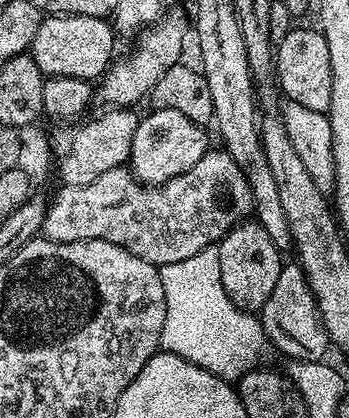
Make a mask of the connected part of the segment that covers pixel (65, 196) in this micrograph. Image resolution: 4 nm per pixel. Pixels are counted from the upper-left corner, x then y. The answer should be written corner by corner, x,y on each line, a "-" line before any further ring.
224,150
206,152
199,162
195,162
195,166
191,166
191,170
171,178
165,184
146,186
128,167
122,166
107,170
107,174
99,174
95,182
79,186
67,184
58,189
57,197
53,201
50,199
45,209
44,239
55,242
115,242
115,246
123,246
131,250
131,254
158,266
183,262
183,258
191,258
199,254
199,250
216,245
236,224
248,217
245,216
248,212
250,215
254,211
251,186
235,158

